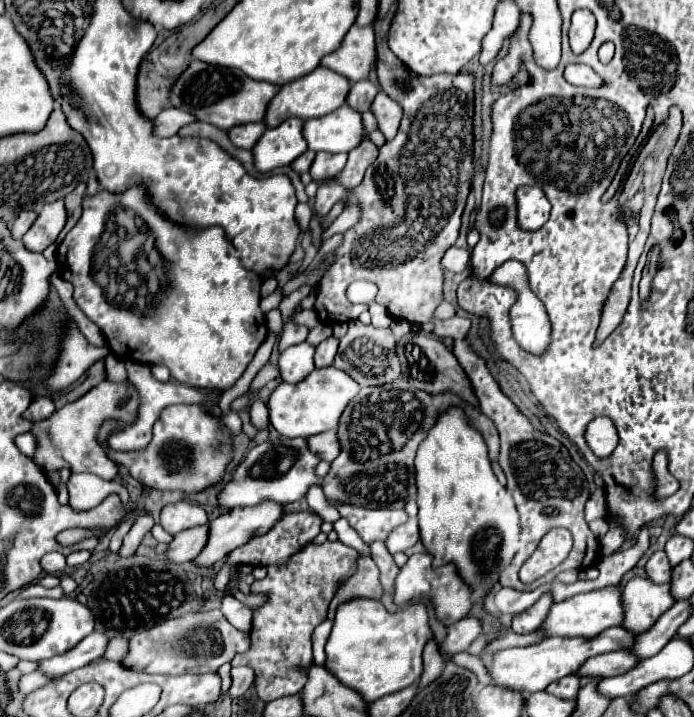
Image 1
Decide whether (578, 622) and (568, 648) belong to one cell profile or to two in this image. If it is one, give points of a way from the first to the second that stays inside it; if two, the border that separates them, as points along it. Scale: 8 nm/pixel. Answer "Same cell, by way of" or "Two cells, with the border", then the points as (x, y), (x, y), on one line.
Two cells, with the border (545, 638), (593, 638), (595, 637), (595, 635), (601, 633), (601, 631), (609, 629), (609, 627), (621, 626)

